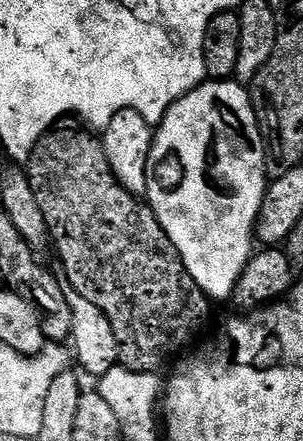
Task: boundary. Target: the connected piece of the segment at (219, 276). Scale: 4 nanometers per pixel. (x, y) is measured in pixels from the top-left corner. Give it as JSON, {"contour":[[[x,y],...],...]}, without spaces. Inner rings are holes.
{"contour":[[[229,78],[199,84],[197,88],[187,92],[182,99],[174,102],[166,110],[166,114],[162,118],[160,125],[155,129],[152,138],[152,149],[150,150],[150,158],[148,159],[148,195],[146,203],[154,210],[158,222],[162,226],[162,230],[166,230],[170,242],[174,242],[174,246],[178,250],[178,254],[182,258],[182,262],[186,266],[190,278],[194,278],[194,282],[203,290],[204,295],[208,297],[209,301],[231,301],[232,292],[236,289],[238,278],[242,274],[244,267],[248,265],[248,259],[252,257],[254,251],[256,219],[260,213],[260,207],[264,201],[264,194],[268,190],[269,183],[270,177],[268,171],[264,168],[264,136],[260,132],[260,123],[252,105],[252,97],[249,89],[243,83]]]}

